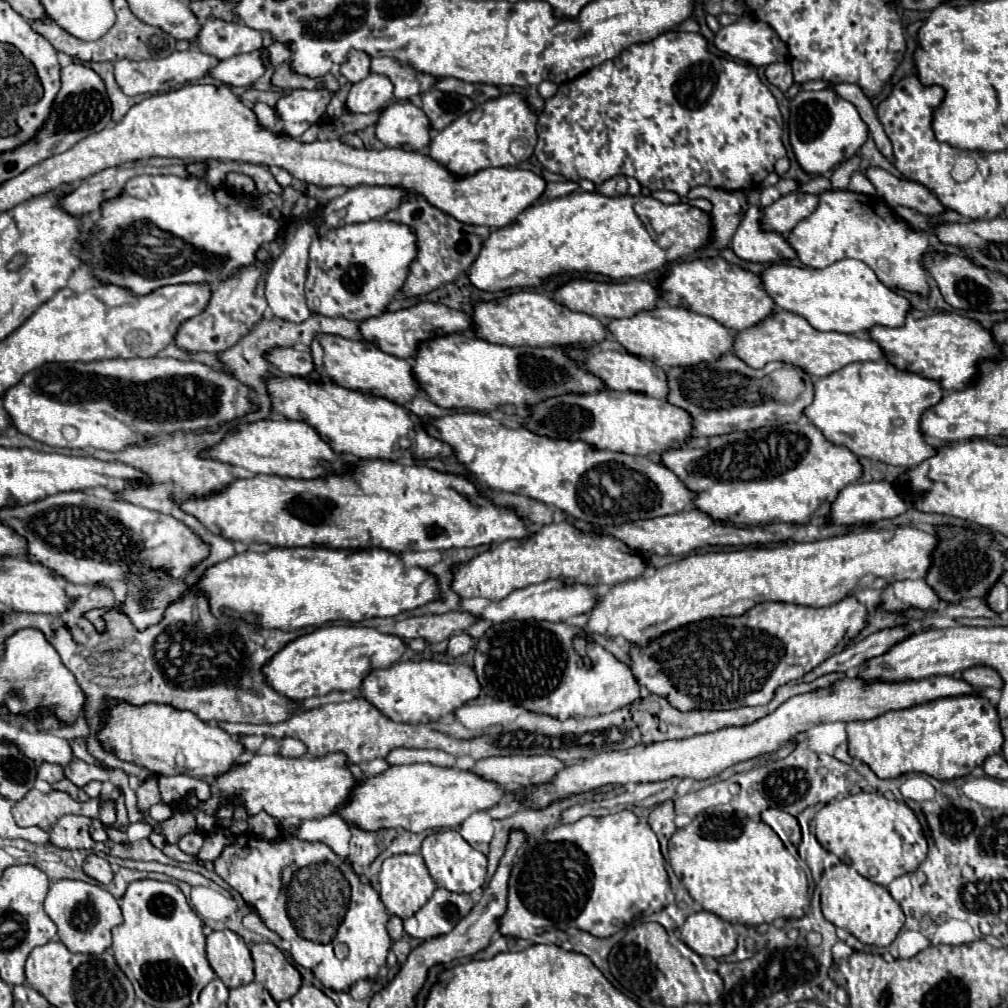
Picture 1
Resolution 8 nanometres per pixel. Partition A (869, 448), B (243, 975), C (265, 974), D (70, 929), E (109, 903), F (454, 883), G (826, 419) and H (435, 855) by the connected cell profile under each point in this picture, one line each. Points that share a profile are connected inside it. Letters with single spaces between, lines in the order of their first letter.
A G
B
C
D E
F H

